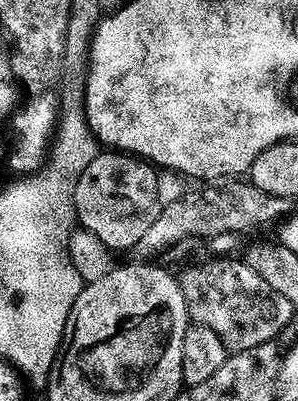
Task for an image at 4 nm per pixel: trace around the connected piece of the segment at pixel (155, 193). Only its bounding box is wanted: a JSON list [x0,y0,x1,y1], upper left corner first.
[74,149,162,249]

